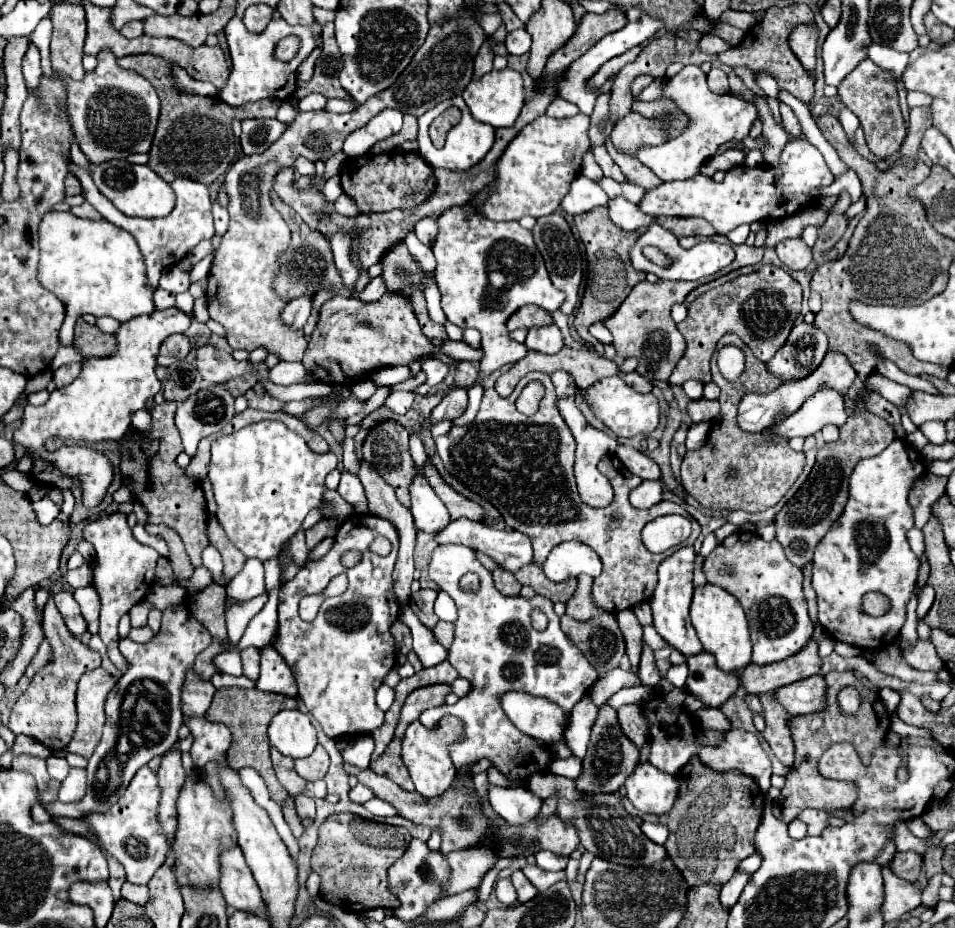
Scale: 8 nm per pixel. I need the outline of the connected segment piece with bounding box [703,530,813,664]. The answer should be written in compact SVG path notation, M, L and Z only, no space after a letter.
M737 530L729 538L725 538L725 542L719 544L705 558L703 574L705 574L709 584L725 588L743 606L747 620L749 620L749 632L751 632L751 642L753 642L753 662L755 664L771 664L771 662L795 656L811 640L813 622L809 620L807 602L805 602L805 596L803 596L803 588L801 588L803 572L787 560L785 550L781 548L781 544L777 540L767 542L757 532Z

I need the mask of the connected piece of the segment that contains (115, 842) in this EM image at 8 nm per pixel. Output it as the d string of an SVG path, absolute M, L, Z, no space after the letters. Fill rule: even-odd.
M143 766L137 770L135 778L131 780L127 792L113 804L105 814L85 814L83 820L87 822L91 834L97 838L99 848L115 858L127 872L127 882L131 884L147 884L157 868L165 862L169 840L165 832L161 832L161 822L157 816L161 800L161 786L157 784L157 774Z

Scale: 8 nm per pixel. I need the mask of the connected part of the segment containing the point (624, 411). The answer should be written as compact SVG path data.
M609 376L593 386L579 390L583 402L591 408L597 420L601 420L613 434L617 436L637 436L651 434L659 424L659 402L653 394L639 394L631 386L627 386L619 376Z

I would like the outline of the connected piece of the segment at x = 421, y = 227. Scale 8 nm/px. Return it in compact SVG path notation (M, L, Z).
M425 216L417 222L415 226L415 232L417 232L417 238L425 244L425 246L431 246L435 236L437 236L437 220L439 216Z

